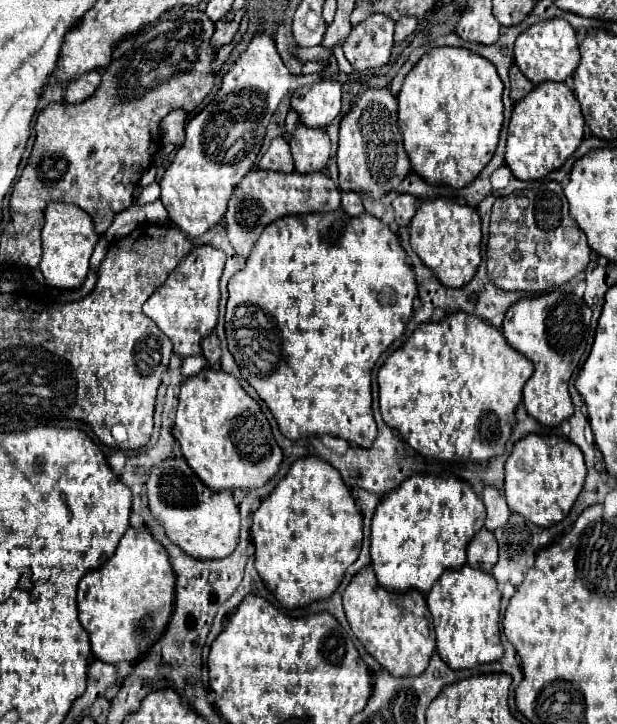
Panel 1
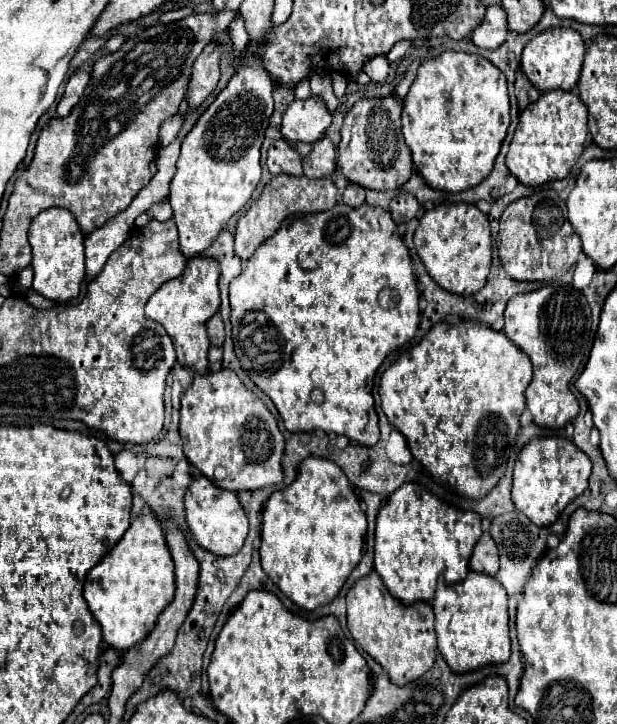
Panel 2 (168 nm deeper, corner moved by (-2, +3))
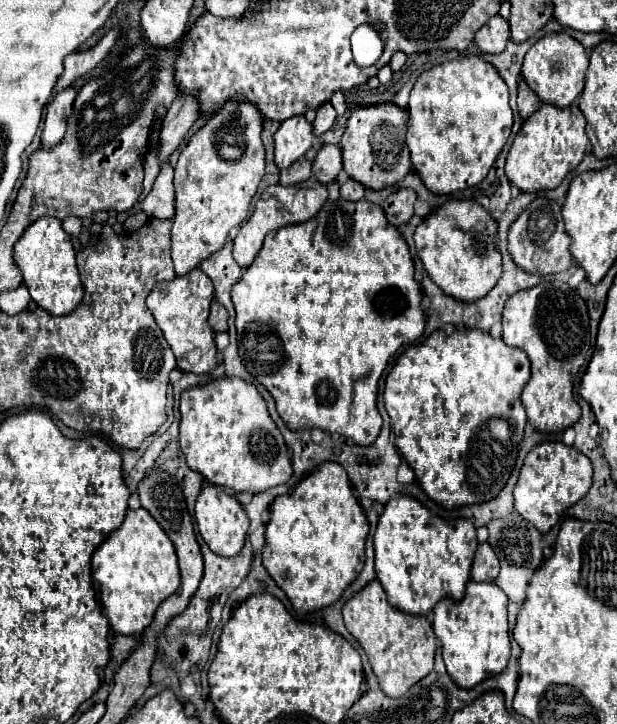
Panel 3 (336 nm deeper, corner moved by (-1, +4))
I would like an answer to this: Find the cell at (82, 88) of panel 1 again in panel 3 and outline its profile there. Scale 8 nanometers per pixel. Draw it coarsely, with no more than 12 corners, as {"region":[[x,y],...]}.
{"region":[[66,88],[48,104],[42,148],[60,144],[76,98]]}

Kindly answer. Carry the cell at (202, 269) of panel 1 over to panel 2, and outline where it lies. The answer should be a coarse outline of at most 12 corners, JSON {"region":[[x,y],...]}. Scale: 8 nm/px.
{"region":[[193,257],[149,297],[185,367],[207,371],[219,265]]}

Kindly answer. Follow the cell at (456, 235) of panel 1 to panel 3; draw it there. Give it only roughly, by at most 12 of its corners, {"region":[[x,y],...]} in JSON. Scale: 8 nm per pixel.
{"region":[[450,200],[416,228],[428,276],[476,302],[502,274],[498,224]]}

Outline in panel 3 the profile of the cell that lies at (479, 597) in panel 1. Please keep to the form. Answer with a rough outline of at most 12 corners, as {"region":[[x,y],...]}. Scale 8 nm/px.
{"region":[[468,582],[434,608],[450,678],[474,688],[510,658],[506,594]]}

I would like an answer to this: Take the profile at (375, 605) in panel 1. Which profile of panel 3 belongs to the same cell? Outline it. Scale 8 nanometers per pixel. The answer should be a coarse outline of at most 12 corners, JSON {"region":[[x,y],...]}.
{"region":[[372,580],[342,608],[386,696],[430,674],[436,636]]}

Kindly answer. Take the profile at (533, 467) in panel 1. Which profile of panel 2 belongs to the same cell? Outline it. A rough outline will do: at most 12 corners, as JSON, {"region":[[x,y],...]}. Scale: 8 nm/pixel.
{"region":[[533,437],[513,469],[513,503],[547,527],[585,491],[589,457]]}

